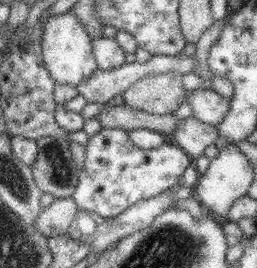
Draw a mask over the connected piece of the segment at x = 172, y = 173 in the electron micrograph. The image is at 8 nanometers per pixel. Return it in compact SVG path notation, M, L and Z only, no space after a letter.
M101 127L84 144L82 170L78 171L78 179L70 197L78 209L111 219L130 204L135 204L135 201L175 188L190 162L191 158L185 156L173 142L142 149L130 141L126 130Z

